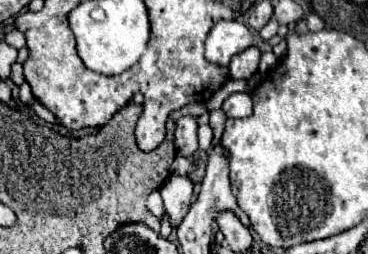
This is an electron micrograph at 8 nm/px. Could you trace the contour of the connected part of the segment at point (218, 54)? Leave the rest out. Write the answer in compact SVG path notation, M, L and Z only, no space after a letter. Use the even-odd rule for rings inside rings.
M218 21L206 37L204 57L206 57L206 61L210 61L214 65L228 67L230 59L236 53L242 53L244 49L248 49L250 45L254 45L254 37L244 23Z

